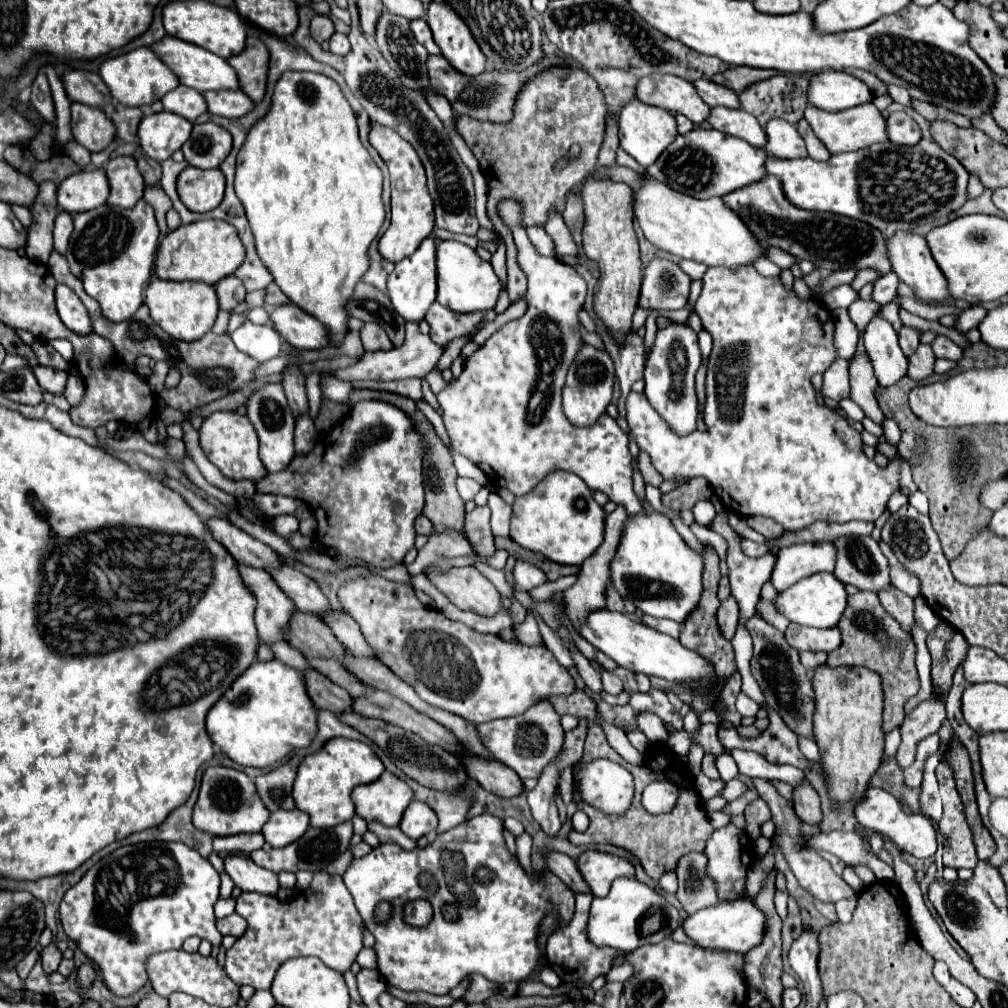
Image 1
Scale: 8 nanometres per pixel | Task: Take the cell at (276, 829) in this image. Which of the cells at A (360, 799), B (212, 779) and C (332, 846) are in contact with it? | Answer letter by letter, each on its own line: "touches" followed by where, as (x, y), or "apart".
A: apart
B: touches (265, 822)
C: touches (292, 841)

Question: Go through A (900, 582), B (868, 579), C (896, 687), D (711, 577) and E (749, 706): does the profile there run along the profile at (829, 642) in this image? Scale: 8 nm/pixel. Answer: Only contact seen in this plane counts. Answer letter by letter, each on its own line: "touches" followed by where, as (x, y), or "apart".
A: apart
B: apart
C: touches (840, 640)
D: apart
E: apart

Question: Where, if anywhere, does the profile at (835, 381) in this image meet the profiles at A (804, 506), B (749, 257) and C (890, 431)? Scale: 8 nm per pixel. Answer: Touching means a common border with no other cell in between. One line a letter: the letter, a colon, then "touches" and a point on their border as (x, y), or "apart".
A: touches (829, 366)
B: apart
C: apart

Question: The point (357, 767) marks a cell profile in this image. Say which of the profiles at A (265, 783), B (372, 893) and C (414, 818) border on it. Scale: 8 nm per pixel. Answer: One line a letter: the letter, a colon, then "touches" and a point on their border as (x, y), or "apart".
A: touches (293, 783)
B: apart
C: apart

